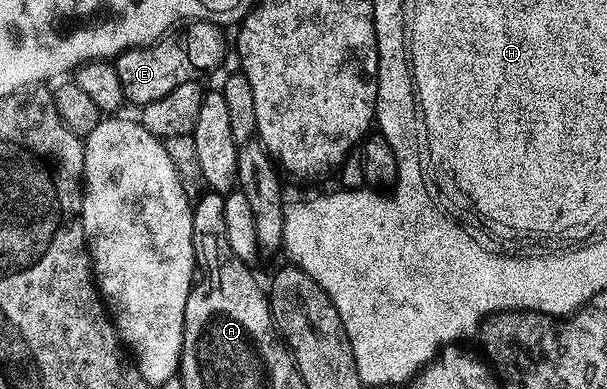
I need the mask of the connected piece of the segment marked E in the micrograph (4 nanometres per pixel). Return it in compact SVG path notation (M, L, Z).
M194 21L185 24L179 31L169 32L151 45L121 53L114 64L125 102L132 104L133 101L136 107L149 105L154 103L154 99L162 99L166 91L174 91L174 87L187 81L200 81L203 73L214 72L223 63L224 52L230 49L229 42L228 45L224 42L224 33L225 30L213 21Z

